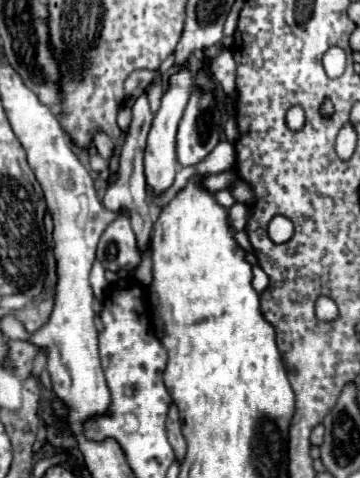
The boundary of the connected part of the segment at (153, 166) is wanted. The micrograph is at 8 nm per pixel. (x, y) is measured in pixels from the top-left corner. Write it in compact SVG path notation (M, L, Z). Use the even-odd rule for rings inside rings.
M179 68L179 72L171 76L169 88L161 98L161 108L153 118L153 126L147 136L147 148L145 148L145 178L147 178L147 186L153 190L151 198L155 198L155 196L163 194L167 188L171 188L171 184L175 180L177 166L179 166L177 156L175 156L175 134L177 134L179 120L183 116L183 110L187 106L189 94L191 94L191 84L193 84L193 78L191 78L189 70Z

